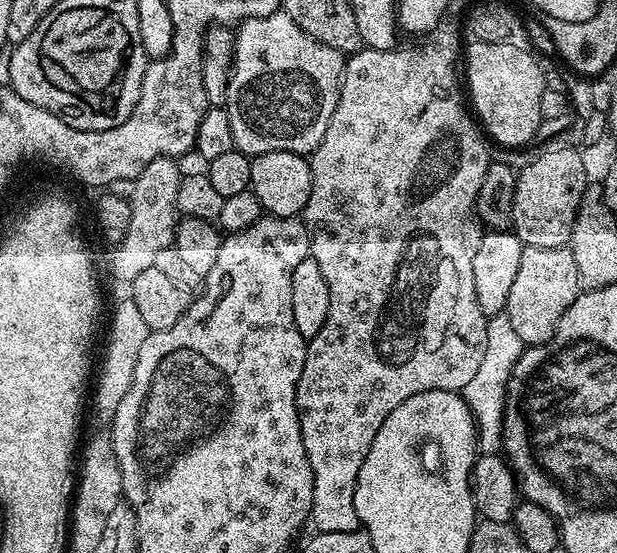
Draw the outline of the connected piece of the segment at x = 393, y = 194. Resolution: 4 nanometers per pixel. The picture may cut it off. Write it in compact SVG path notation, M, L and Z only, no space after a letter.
M364 46L346 57L337 110L333 110L333 118L329 118L325 138L310 153L313 186L301 219L311 233L310 255L317 266L321 266L321 274L329 285L329 318L325 318L325 326L321 326L321 330L307 340L307 357L295 387L295 401L305 454L313 470L313 502L309 520L312 525L315 523L315 532L349 534L360 531L357 506L353 506L353 490L357 490L361 462L365 462L365 454L369 454L369 446L373 446L373 438L377 438L377 430L381 430L381 422L385 422L387 416L393 414L405 398L413 398L413 394L421 394L425 390L459 392L469 386L473 374L477 374L481 366L489 317L481 310L477 290L473 286L473 257L477 255L477 246L481 246L481 238L485 234L475 214L475 203L485 170L493 161L487 153L488 141L476 117L468 109L468 113L463 109L463 100L465 104L460 77L459 80L455 77L455 60L445 49L396 46L389 50L377 50Z

